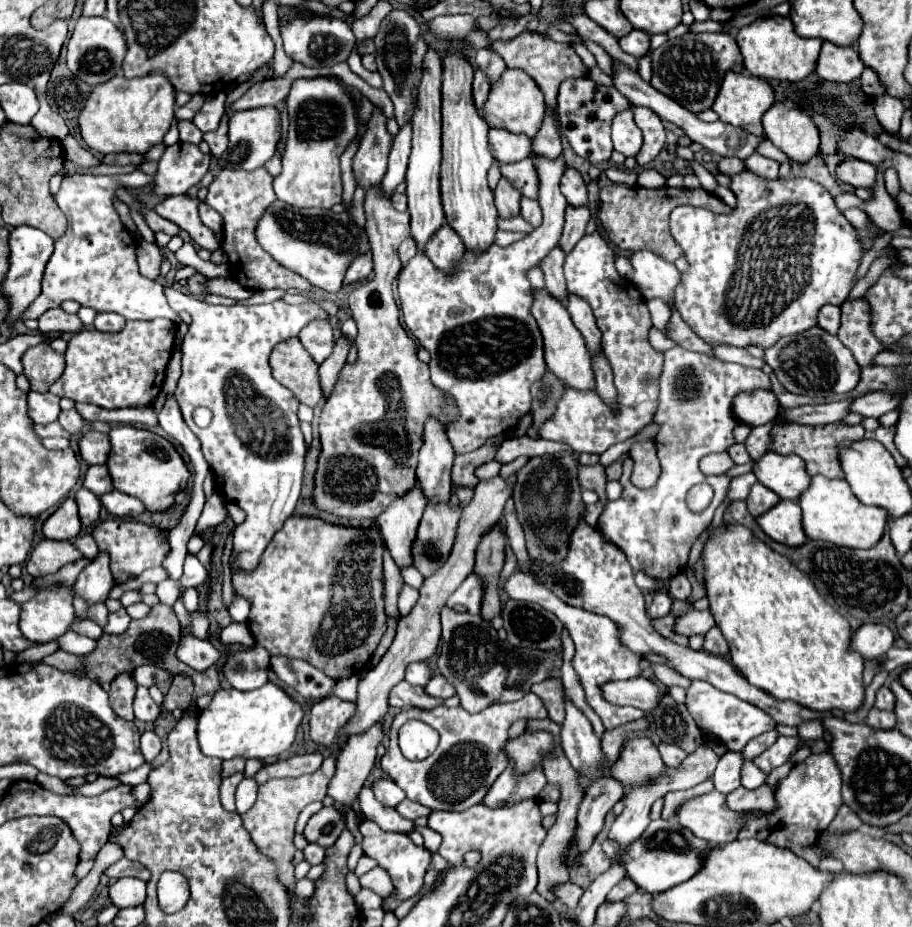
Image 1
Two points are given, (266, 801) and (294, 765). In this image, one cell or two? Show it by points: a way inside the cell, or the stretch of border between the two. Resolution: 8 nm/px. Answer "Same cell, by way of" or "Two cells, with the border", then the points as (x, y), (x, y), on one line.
Two cells, with the border (258, 785), (265, 784), (265, 782), (268, 782), (272, 779), (298, 778), (299, 776), (312, 774), (321, 767), (321, 764), (323, 763), (324, 759)

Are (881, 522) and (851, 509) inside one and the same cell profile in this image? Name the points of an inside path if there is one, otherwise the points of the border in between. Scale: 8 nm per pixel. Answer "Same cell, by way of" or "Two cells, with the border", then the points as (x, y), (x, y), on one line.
Same cell, by way of (864, 520)

